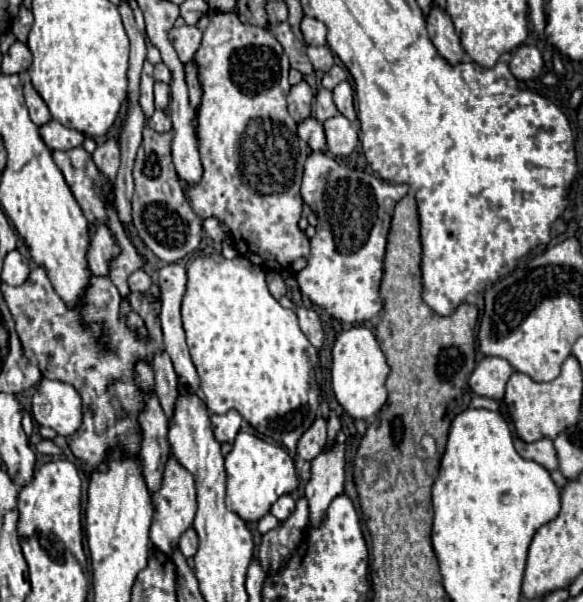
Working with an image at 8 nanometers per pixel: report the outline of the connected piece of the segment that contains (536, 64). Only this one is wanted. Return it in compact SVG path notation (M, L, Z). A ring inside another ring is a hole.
M520 45L510 59L510 71L520 81L540 77L542 67L544 67L542 51L536 45Z

